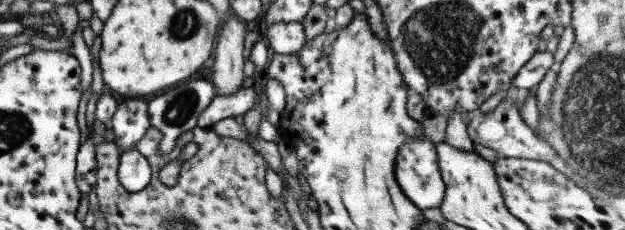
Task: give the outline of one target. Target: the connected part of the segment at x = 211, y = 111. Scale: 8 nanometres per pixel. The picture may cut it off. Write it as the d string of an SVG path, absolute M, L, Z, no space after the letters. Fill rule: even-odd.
M250 83L241 86L241 88L231 94L216 94L209 103L209 106L207 106L203 112L199 113L196 120L196 126L210 131L211 126L219 120L245 114L256 103L256 95L254 86Z

